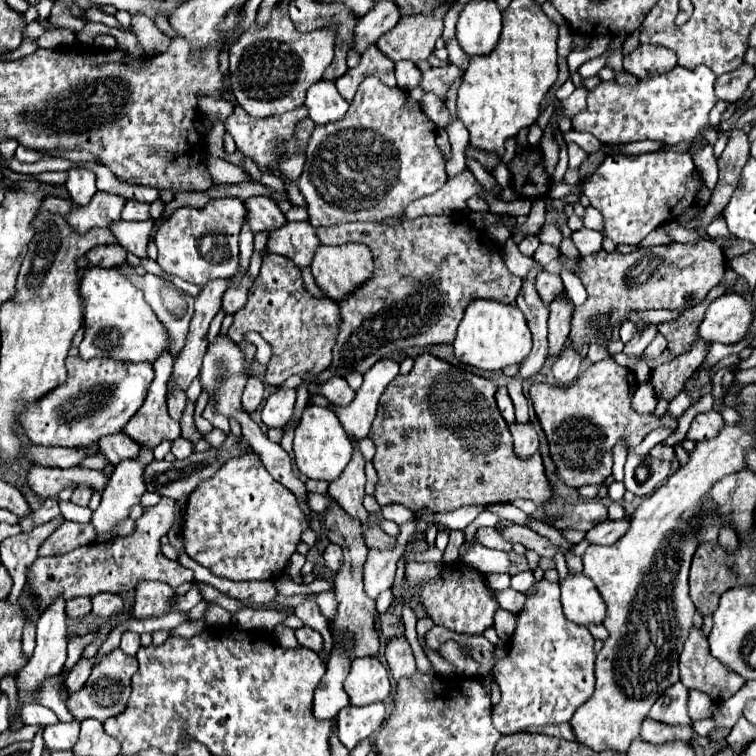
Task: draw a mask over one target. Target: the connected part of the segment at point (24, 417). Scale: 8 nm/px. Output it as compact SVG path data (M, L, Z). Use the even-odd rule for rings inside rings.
M68 356L66 370L68 380L62 386L28 402L18 416L18 426L32 444L90 448L102 436L118 434L140 410L154 380L154 366L150 362L122 362L114 358L82 360L80 356Z

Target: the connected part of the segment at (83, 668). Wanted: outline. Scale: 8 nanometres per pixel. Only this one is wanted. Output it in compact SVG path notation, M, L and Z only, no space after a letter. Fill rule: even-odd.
M80 658L78 664L72 666L72 670L66 678L68 692L76 692L76 690L80 690L80 686L84 686L84 682L88 680L88 676L92 672L92 666L94 666L94 658Z

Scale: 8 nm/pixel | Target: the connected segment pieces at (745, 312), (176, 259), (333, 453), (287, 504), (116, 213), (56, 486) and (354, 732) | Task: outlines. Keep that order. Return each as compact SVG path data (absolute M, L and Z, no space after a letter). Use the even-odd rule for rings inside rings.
M732 290L710 304L698 332L710 344L736 344L746 336L752 318L752 304L742 294Z
M226 196L226 198L216 198L210 200L204 208L196 210L192 206L184 206L176 210L156 232L154 242L158 246L158 264L162 270L168 274L180 276L186 282L192 284L206 284L212 278L230 278L238 270L238 234L244 222L244 202L236 196Z
M310 404L304 408L300 424L294 430L294 454L296 454L296 466L304 476L332 482L336 476L342 474L342 470L350 462L352 444L342 424L338 422L338 416L330 408Z
M244 454L224 462L212 478L194 488L188 498L182 534L184 548L190 558L208 568L212 574L228 580L274 580L284 574L304 528L306 518L296 496L266 472L256 454Z
M96 192L88 206L82 206L78 210L72 210L66 218L74 230L80 230L82 234L88 232L94 226L106 228L110 222L120 220L120 212L126 204L126 198L110 192Z
M32 466L28 472L28 486L42 498L56 498L58 492L66 486L88 482L94 490L104 490L106 476L102 470L86 470L86 468L44 468Z
M382 702L368 706L346 706L338 714L338 738L348 750L354 750L358 742L376 734L384 718L386 708Z

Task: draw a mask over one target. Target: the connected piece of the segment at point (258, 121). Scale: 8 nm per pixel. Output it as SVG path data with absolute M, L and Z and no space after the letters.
M234 106L234 112L226 118L224 126L232 134L238 152L252 158L254 164L260 166L260 168L272 168L280 160L288 160L288 158L298 154L300 140L296 140L296 126L304 118L308 118L308 108L306 106L300 106L296 110L278 114L278 116L268 116L268 118L254 118L242 106Z

